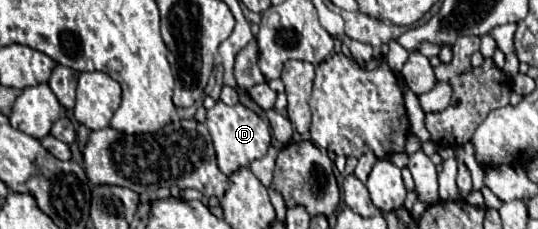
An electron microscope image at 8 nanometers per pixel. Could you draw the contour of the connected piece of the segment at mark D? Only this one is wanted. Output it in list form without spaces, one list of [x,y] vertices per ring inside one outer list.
[[[217,102],[211,110],[207,110],[205,126],[209,128],[209,134],[213,138],[219,170],[227,176],[231,176],[235,170],[239,170],[243,166],[249,166],[253,160],[263,158],[271,144],[269,124],[265,124],[253,110],[245,108],[243,104],[227,106],[223,102]]]

